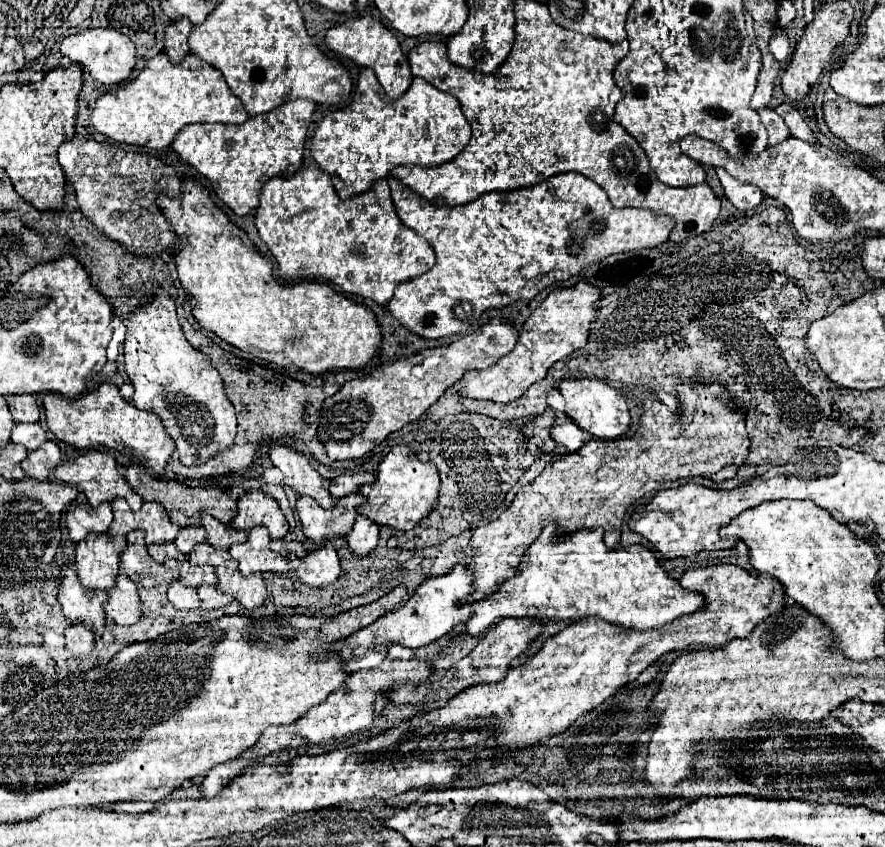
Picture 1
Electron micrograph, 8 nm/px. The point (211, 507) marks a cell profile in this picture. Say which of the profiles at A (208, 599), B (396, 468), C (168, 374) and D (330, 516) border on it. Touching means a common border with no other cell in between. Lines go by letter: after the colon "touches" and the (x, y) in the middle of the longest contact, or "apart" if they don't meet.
A: apart
B: apart
C: apart
D: apart

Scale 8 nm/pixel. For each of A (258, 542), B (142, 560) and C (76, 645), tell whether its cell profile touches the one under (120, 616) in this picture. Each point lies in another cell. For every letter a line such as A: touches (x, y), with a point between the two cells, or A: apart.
A: apart
B: touches (129, 578)
C: apart

